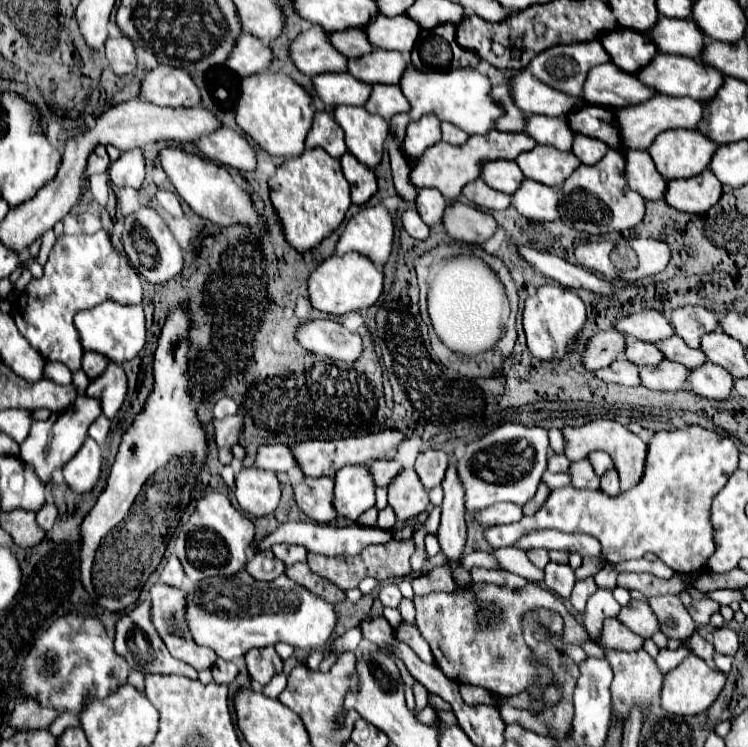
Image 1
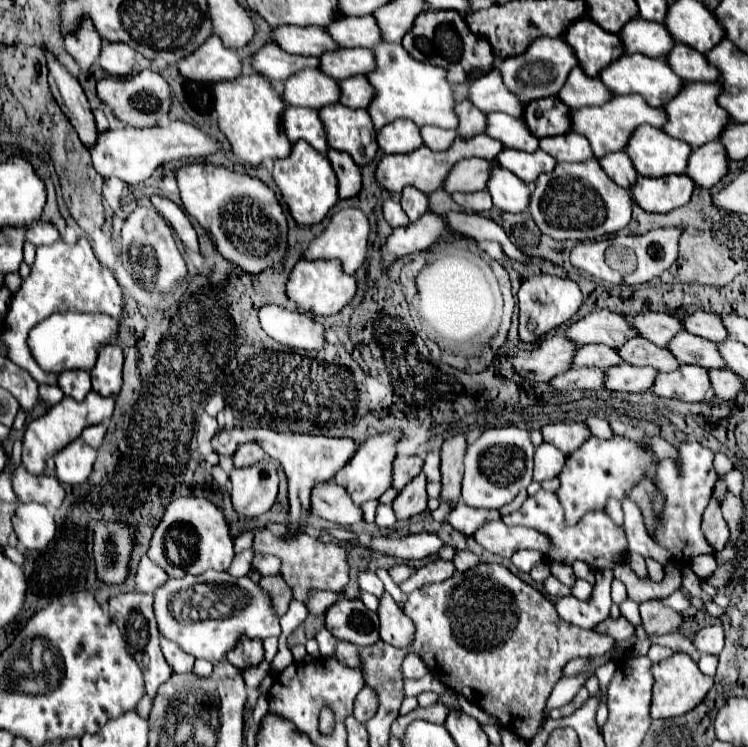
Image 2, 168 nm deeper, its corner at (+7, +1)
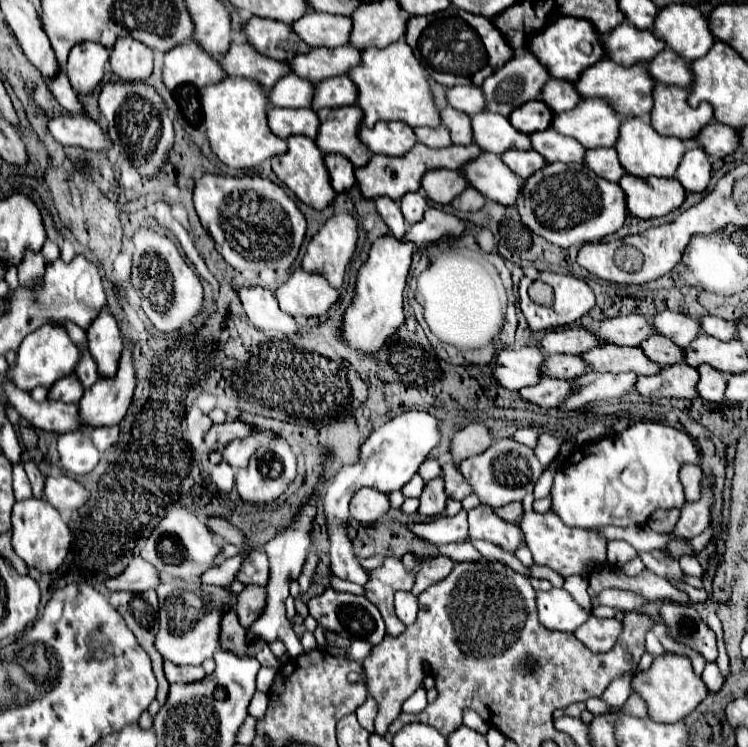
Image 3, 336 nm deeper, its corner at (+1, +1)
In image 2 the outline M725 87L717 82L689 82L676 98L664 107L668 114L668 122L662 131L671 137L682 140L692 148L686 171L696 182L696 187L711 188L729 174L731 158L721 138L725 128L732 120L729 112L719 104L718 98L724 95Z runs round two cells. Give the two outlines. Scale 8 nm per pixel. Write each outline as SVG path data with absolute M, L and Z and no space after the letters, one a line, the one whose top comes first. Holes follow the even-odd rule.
M721 81L686 83L679 95L664 107L668 114L668 122L663 126L662 131L689 144L692 150L708 142L720 140L721 134L732 122L729 112L725 111L718 101L718 98L724 95L724 90Z
M716 140L692 150L686 171L696 187L711 188L729 174L730 162L723 141Z

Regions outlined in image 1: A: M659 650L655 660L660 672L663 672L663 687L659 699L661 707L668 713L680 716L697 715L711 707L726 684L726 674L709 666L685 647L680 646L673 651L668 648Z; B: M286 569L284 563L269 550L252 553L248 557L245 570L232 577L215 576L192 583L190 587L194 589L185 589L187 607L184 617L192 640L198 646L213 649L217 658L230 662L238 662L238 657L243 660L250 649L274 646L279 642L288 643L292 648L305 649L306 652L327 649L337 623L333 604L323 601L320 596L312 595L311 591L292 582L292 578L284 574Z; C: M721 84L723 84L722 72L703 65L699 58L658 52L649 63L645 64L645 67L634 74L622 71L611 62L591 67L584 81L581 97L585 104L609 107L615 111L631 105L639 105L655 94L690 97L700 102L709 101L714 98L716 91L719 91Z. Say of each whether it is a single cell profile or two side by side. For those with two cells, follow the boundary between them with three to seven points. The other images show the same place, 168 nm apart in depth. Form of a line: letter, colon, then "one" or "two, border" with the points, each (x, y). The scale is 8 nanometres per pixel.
A: two, border (690, 654), (676, 666), (663, 674)
B: two, border (245, 570), (258, 580), (272, 580), (283, 574)
C: two, border (632, 74), (644, 84), (655, 93)

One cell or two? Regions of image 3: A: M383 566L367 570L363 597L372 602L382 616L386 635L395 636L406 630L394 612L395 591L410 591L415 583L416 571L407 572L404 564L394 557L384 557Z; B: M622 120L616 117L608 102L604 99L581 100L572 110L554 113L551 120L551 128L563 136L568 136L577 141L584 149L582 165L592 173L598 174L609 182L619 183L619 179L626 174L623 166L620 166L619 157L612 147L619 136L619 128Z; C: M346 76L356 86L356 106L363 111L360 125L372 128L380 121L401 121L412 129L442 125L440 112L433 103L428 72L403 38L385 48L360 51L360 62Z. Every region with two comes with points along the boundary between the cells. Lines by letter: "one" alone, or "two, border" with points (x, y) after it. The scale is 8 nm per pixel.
A: one
B: two, border (611, 147), (602, 146), (584, 149)
C: one

